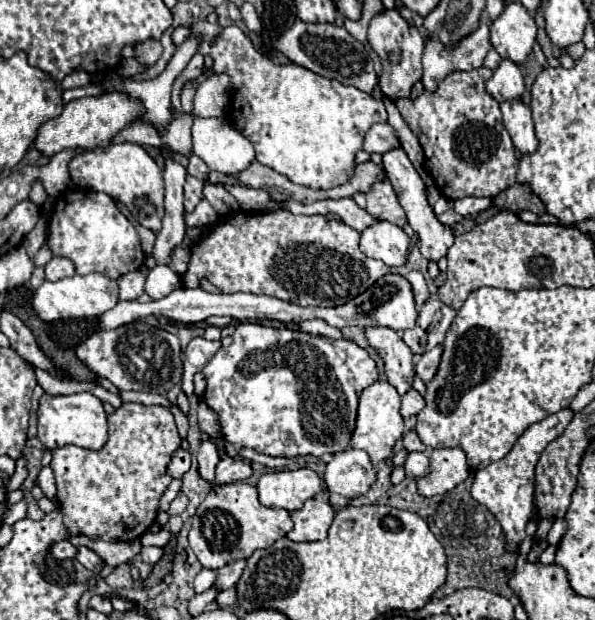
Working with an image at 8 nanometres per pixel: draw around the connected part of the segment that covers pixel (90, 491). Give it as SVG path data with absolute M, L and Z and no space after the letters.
M122 403L108 415L108 441L102 449L92 451L76 445L50 449L58 509L64 515L68 533L108 543L140 539L156 523L158 501L172 481L166 469L180 443L182 439L168 407Z

